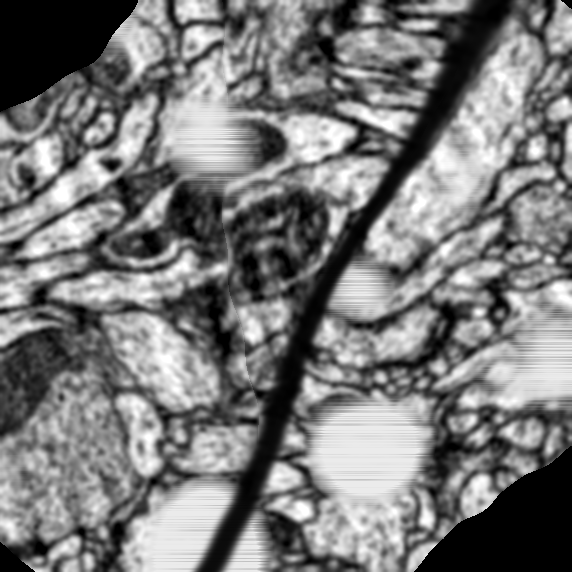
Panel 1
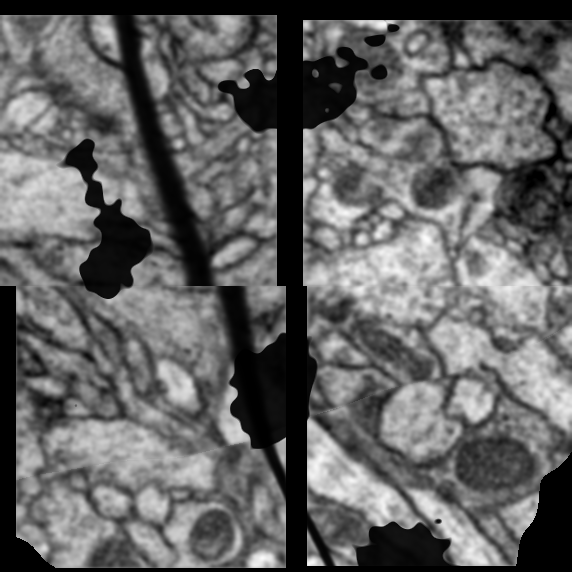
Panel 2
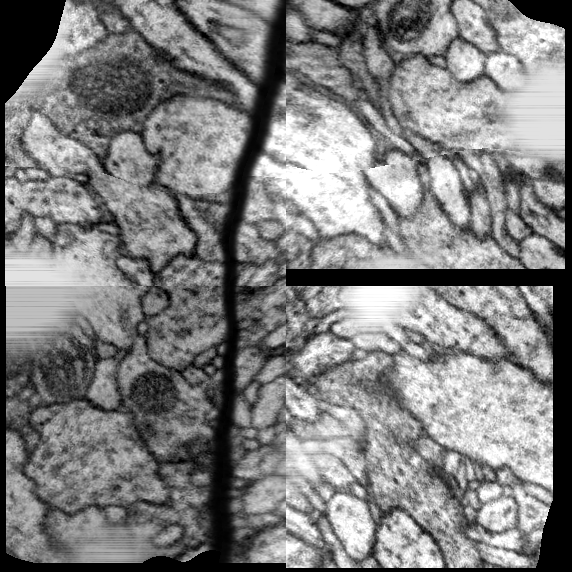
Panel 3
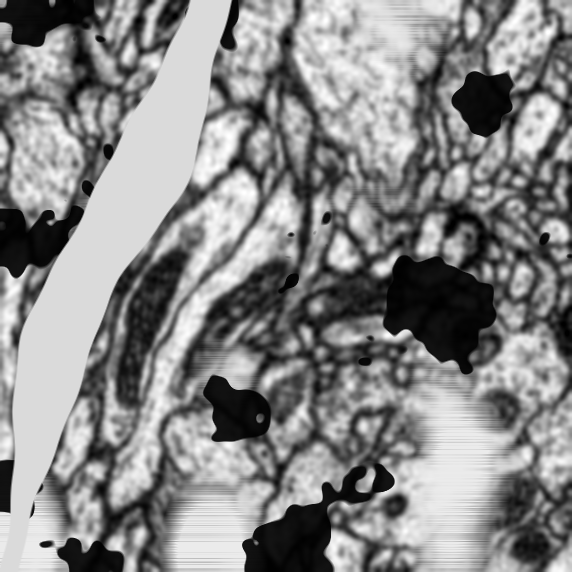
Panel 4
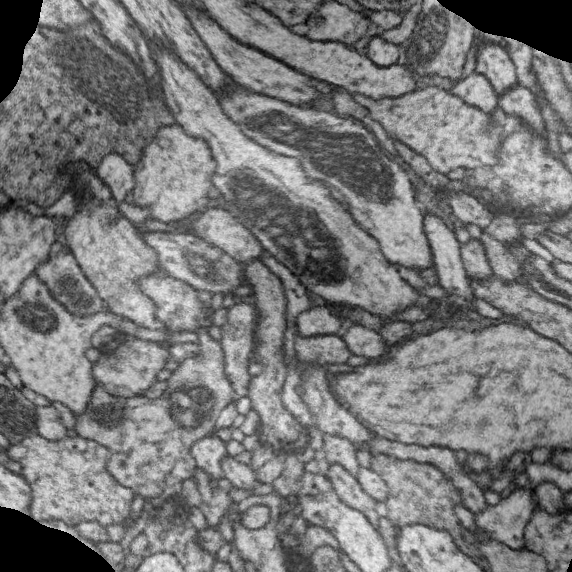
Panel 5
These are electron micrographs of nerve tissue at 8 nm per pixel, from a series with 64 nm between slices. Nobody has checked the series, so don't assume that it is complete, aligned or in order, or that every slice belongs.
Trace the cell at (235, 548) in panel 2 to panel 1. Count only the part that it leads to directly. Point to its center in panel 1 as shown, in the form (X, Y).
(141, 47)

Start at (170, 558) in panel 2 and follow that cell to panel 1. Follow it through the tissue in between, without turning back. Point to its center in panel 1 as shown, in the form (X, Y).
(199, 4)

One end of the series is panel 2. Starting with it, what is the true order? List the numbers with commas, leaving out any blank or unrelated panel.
2, 3, 4, 5, 1

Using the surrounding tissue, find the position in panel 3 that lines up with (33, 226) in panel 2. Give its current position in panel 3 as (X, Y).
(514, 386)

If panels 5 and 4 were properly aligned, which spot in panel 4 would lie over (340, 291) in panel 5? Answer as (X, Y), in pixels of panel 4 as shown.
(301, 237)

